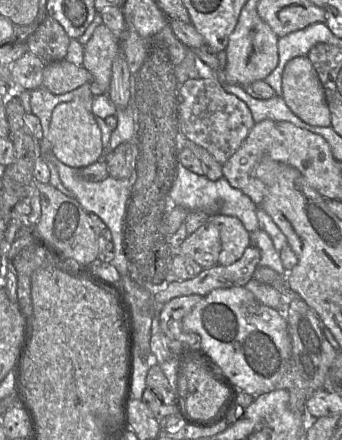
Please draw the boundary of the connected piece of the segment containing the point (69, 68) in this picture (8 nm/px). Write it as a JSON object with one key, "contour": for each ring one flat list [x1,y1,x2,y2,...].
{"contour":[[66,60,46,63,42,72,42,87,53,94,64,94,91,82,93,76,88,70]]}

